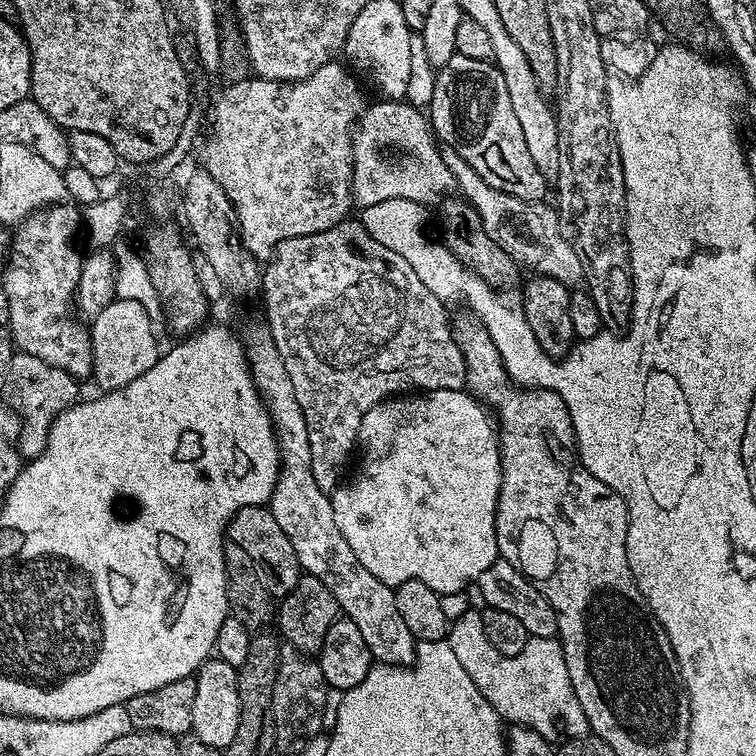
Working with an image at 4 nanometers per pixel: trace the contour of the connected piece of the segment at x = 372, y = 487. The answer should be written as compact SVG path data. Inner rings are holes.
M427 390L419 394L408 394L405 400L400 398L389 398L381 400L362 418L362 426L358 430L356 439L358 441L358 460L360 456L360 473L352 481L341 483L331 493L334 520L337 522L338 530L342 537L354 550L354 555L374 578L378 578L383 584L393 586L418 579L424 582L430 590L441 597L447 598L455 592L463 590L467 584L475 585L480 575L486 571L491 564L498 559L496 550L496 507L498 506L498 494L502 486L502 462L500 461L500 434L497 421L493 413L485 405L481 404L471 392L467 390Z

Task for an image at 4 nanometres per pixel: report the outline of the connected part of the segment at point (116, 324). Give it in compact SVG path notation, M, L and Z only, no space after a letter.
M115 298L101 313L91 321L92 374L101 393L113 392L126 387L134 378L146 374L154 362L162 355L162 347L156 341L152 329L153 317L137 301Z

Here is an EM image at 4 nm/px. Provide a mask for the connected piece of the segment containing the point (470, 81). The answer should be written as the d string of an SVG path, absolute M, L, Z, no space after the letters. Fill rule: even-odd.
M457 54L450 58L450 62L446 62L446 66L442 66L436 72L434 98L430 105L430 123L433 133L447 147L457 152L490 186L502 188L512 196L523 200L539 201L543 197L540 195L544 192L546 177L540 173L538 166L534 166L534 158L530 158L530 154L524 151L524 139L520 133L522 126L518 123L517 116L514 115L514 106L510 106L510 93L506 91L506 78L502 78L500 69L492 60L466 58ZM470 90L490 90L490 92L494 92L494 98L482 100L480 96L472 96ZM472 100L478 100L480 110L482 110L482 112L476 112L478 122L480 120L484 122L484 114L488 114L486 116L486 120L488 120L490 112L494 110L492 116L498 122L498 128L496 128L496 132L484 132L484 138L494 134L492 144L488 144L488 140L482 142L482 138L478 138L474 142L468 142L468 146L458 146L458 140L466 140L472 134L472 132L466 132L466 128L460 128L460 118L462 118L460 114L462 114L462 110L468 112L468 116L472 114L470 106L466 108L466 102L472 102ZM515 156L517 164L511 168L512 159Z

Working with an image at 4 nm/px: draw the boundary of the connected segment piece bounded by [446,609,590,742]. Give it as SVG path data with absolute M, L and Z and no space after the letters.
M479 609L464 611L451 621L446 639L458 662L465 667L466 674L473 679L501 719L534 729L550 742L587 735L590 730L588 719L574 694L559 639L529 637L526 646L516 656L500 654L486 637L482 616Z

